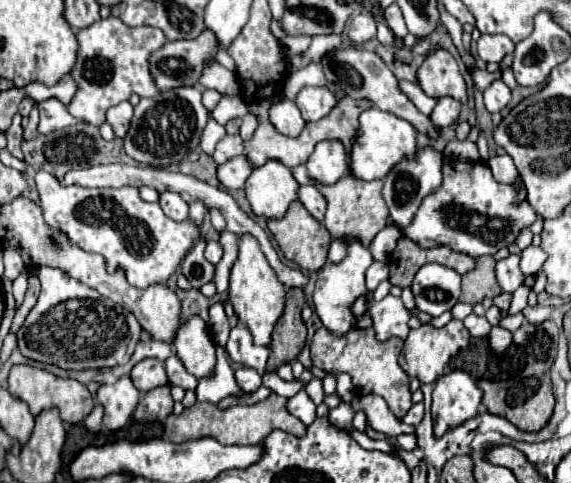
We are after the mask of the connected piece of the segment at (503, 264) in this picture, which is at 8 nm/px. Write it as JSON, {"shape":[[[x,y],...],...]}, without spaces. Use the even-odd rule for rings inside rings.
{"shape":[[[509,255],[497,261],[495,273],[497,273],[497,283],[507,293],[513,293],[519,285],[523,285],[523,279],[525,279],[525,275],[519,269],[519,255]]]}

